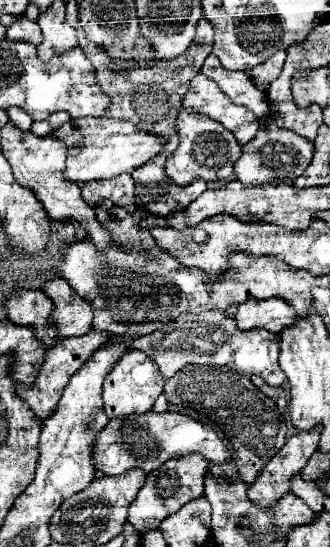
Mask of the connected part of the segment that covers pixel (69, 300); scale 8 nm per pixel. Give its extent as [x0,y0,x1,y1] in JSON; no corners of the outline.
[43,279,93,339]

